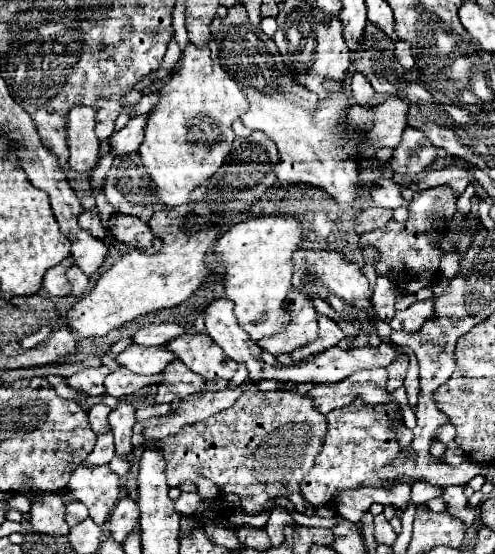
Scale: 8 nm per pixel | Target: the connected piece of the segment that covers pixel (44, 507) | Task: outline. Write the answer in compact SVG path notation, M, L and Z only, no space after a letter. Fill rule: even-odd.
M23 483L23 491L19 495L31 501L31 527L35 533L49 535L67 535L69 527L65 521L65 501L61 493L37 493L31 491L29 483Z

